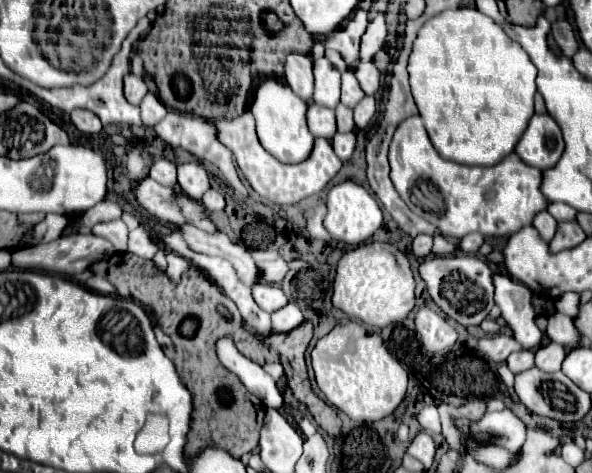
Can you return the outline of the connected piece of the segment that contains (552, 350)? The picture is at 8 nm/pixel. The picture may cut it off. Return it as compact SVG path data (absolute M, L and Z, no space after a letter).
M544 344L536 350L536 368L544 370L544 372L558 372L562 368L562 362L566 358L566 350L560 344Z

